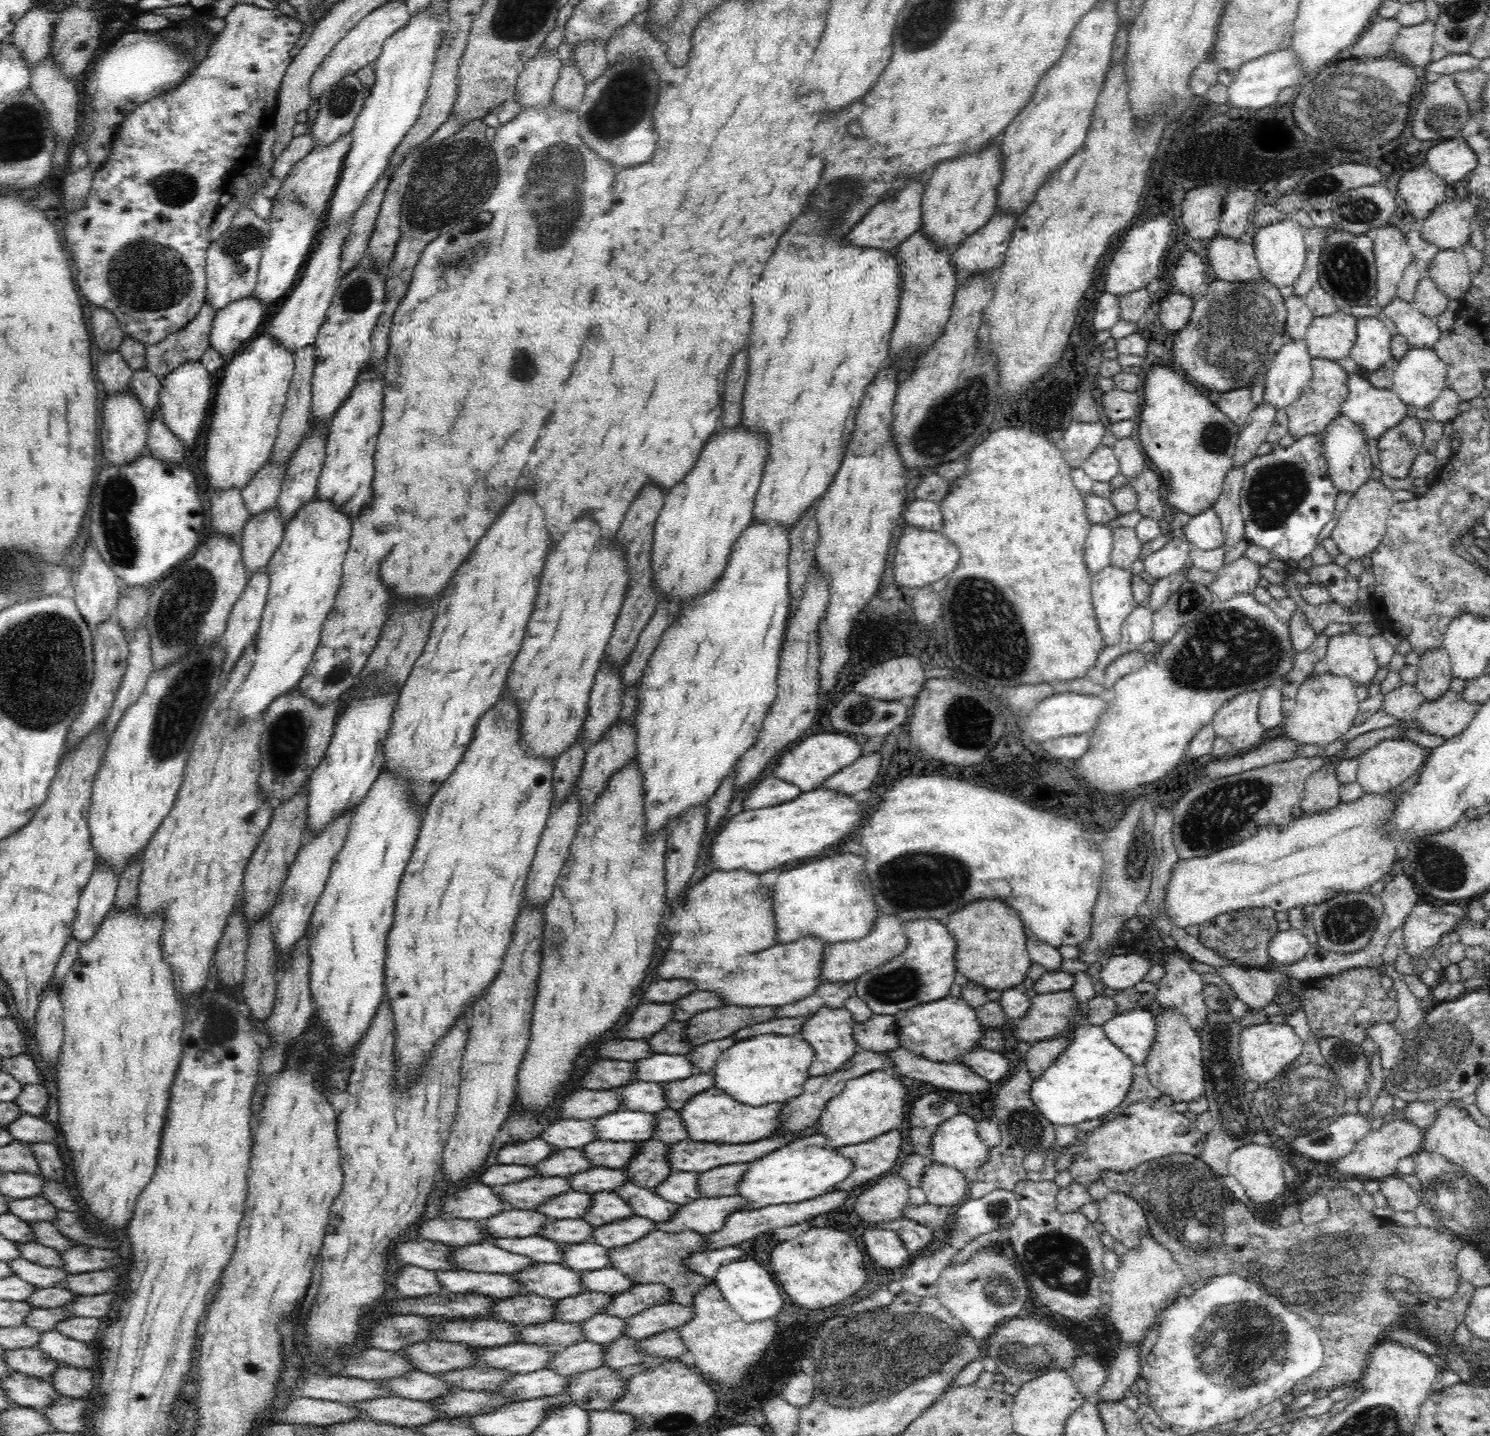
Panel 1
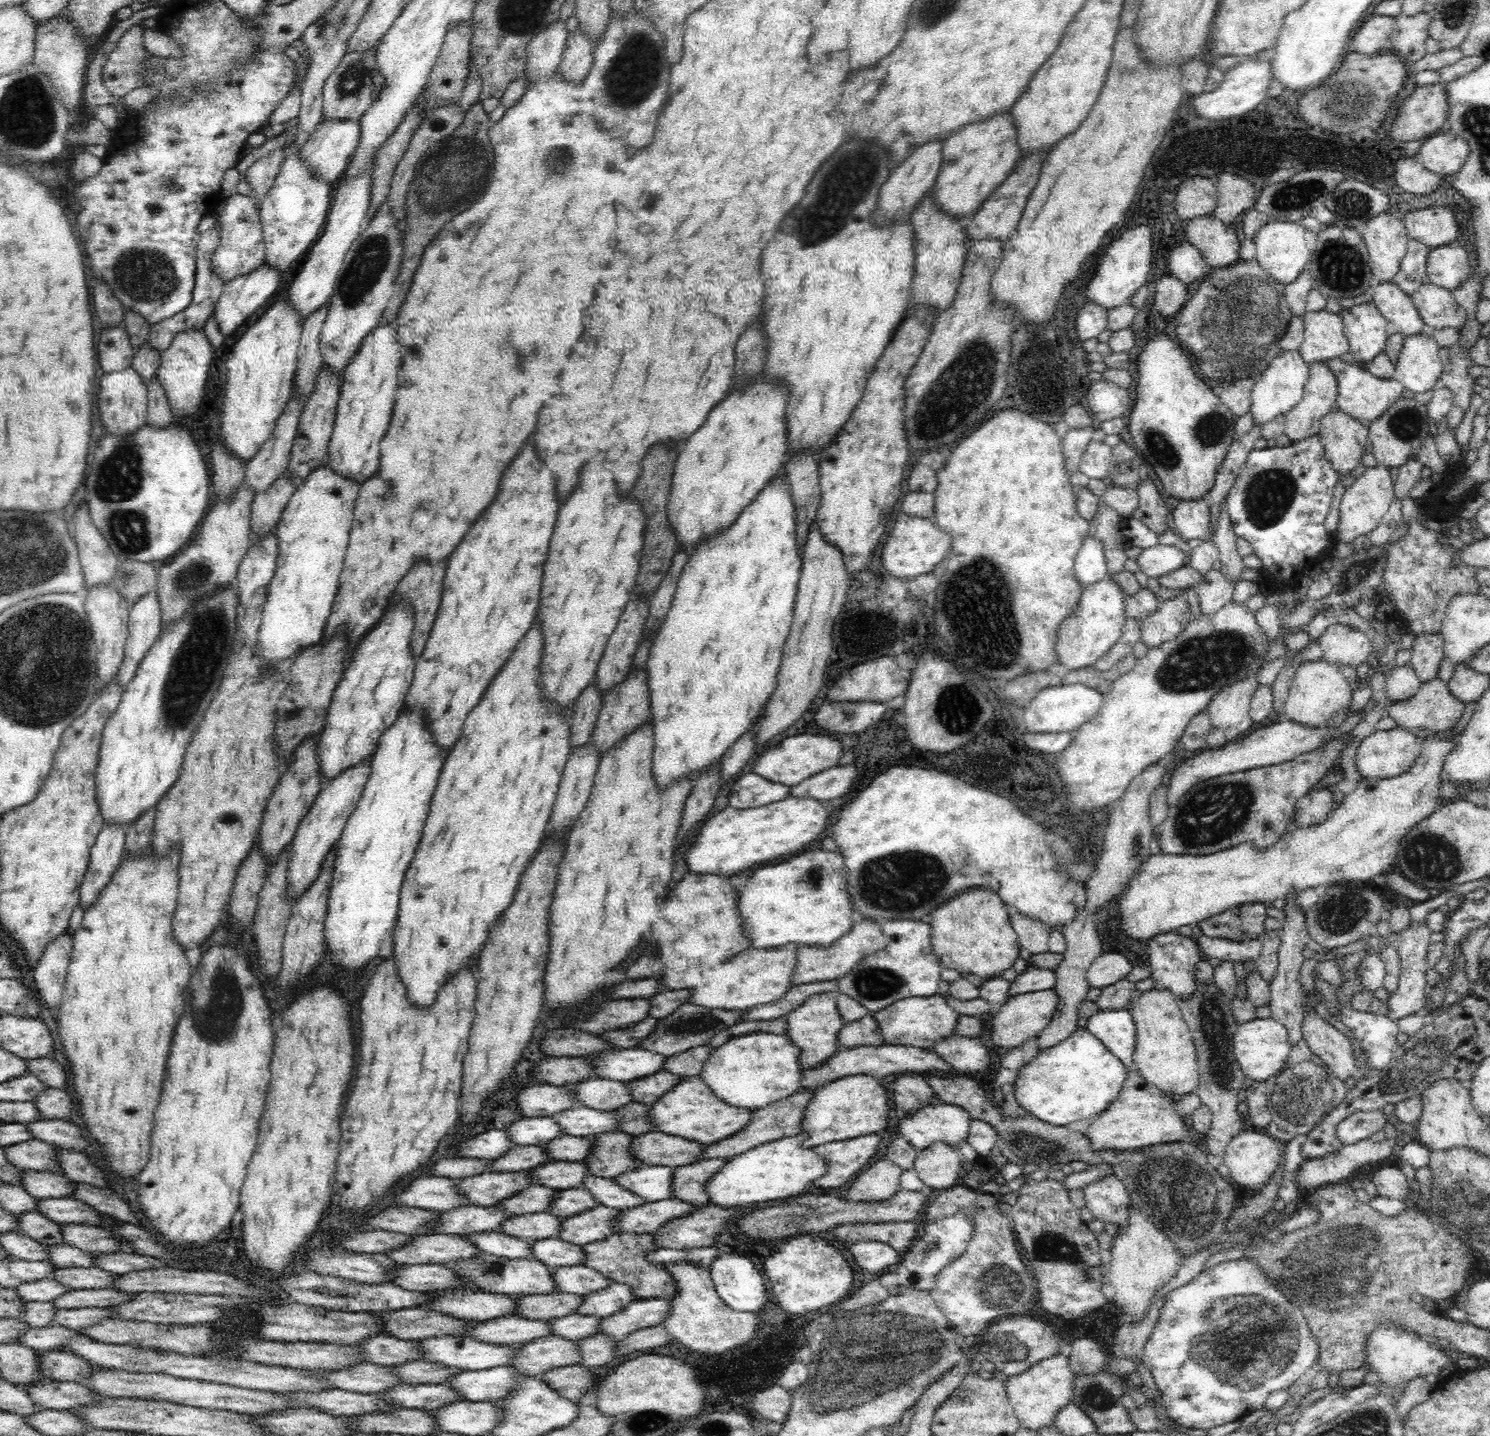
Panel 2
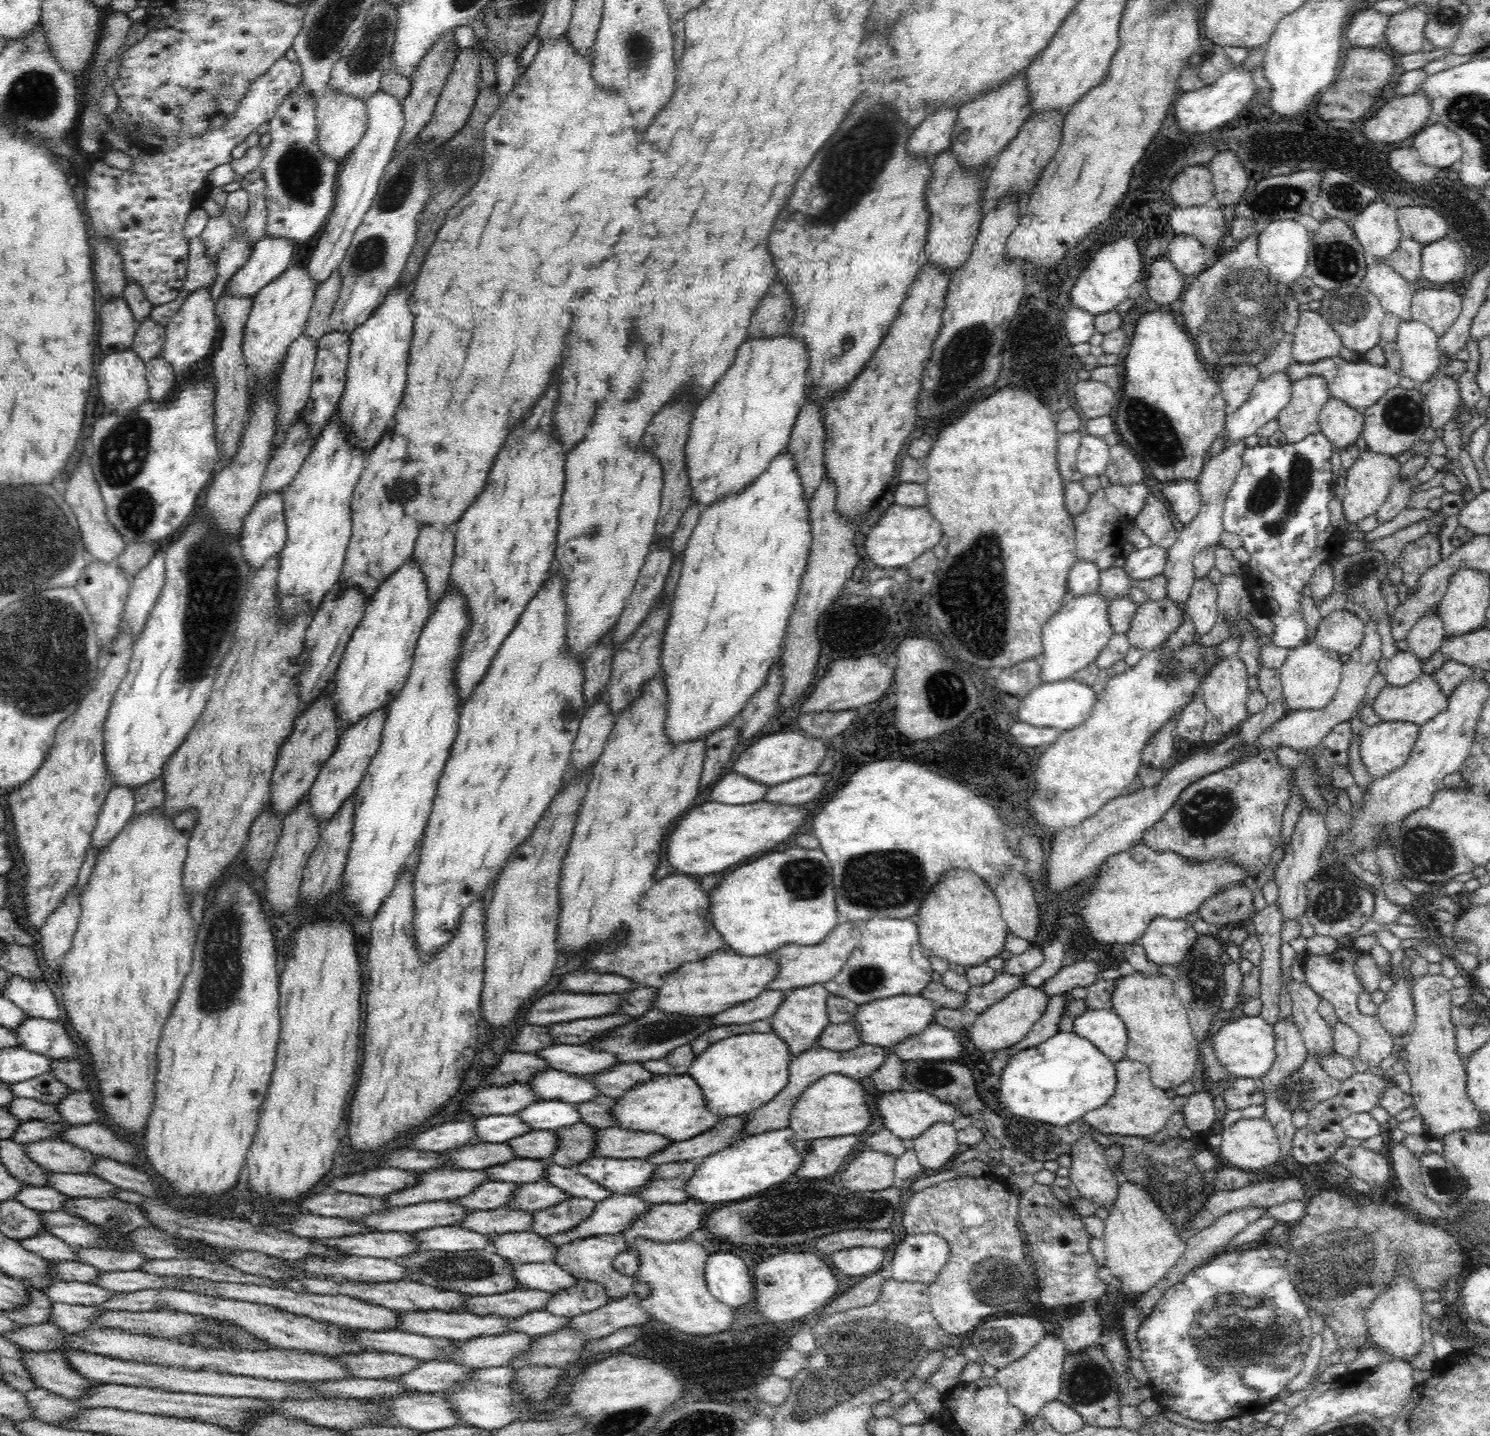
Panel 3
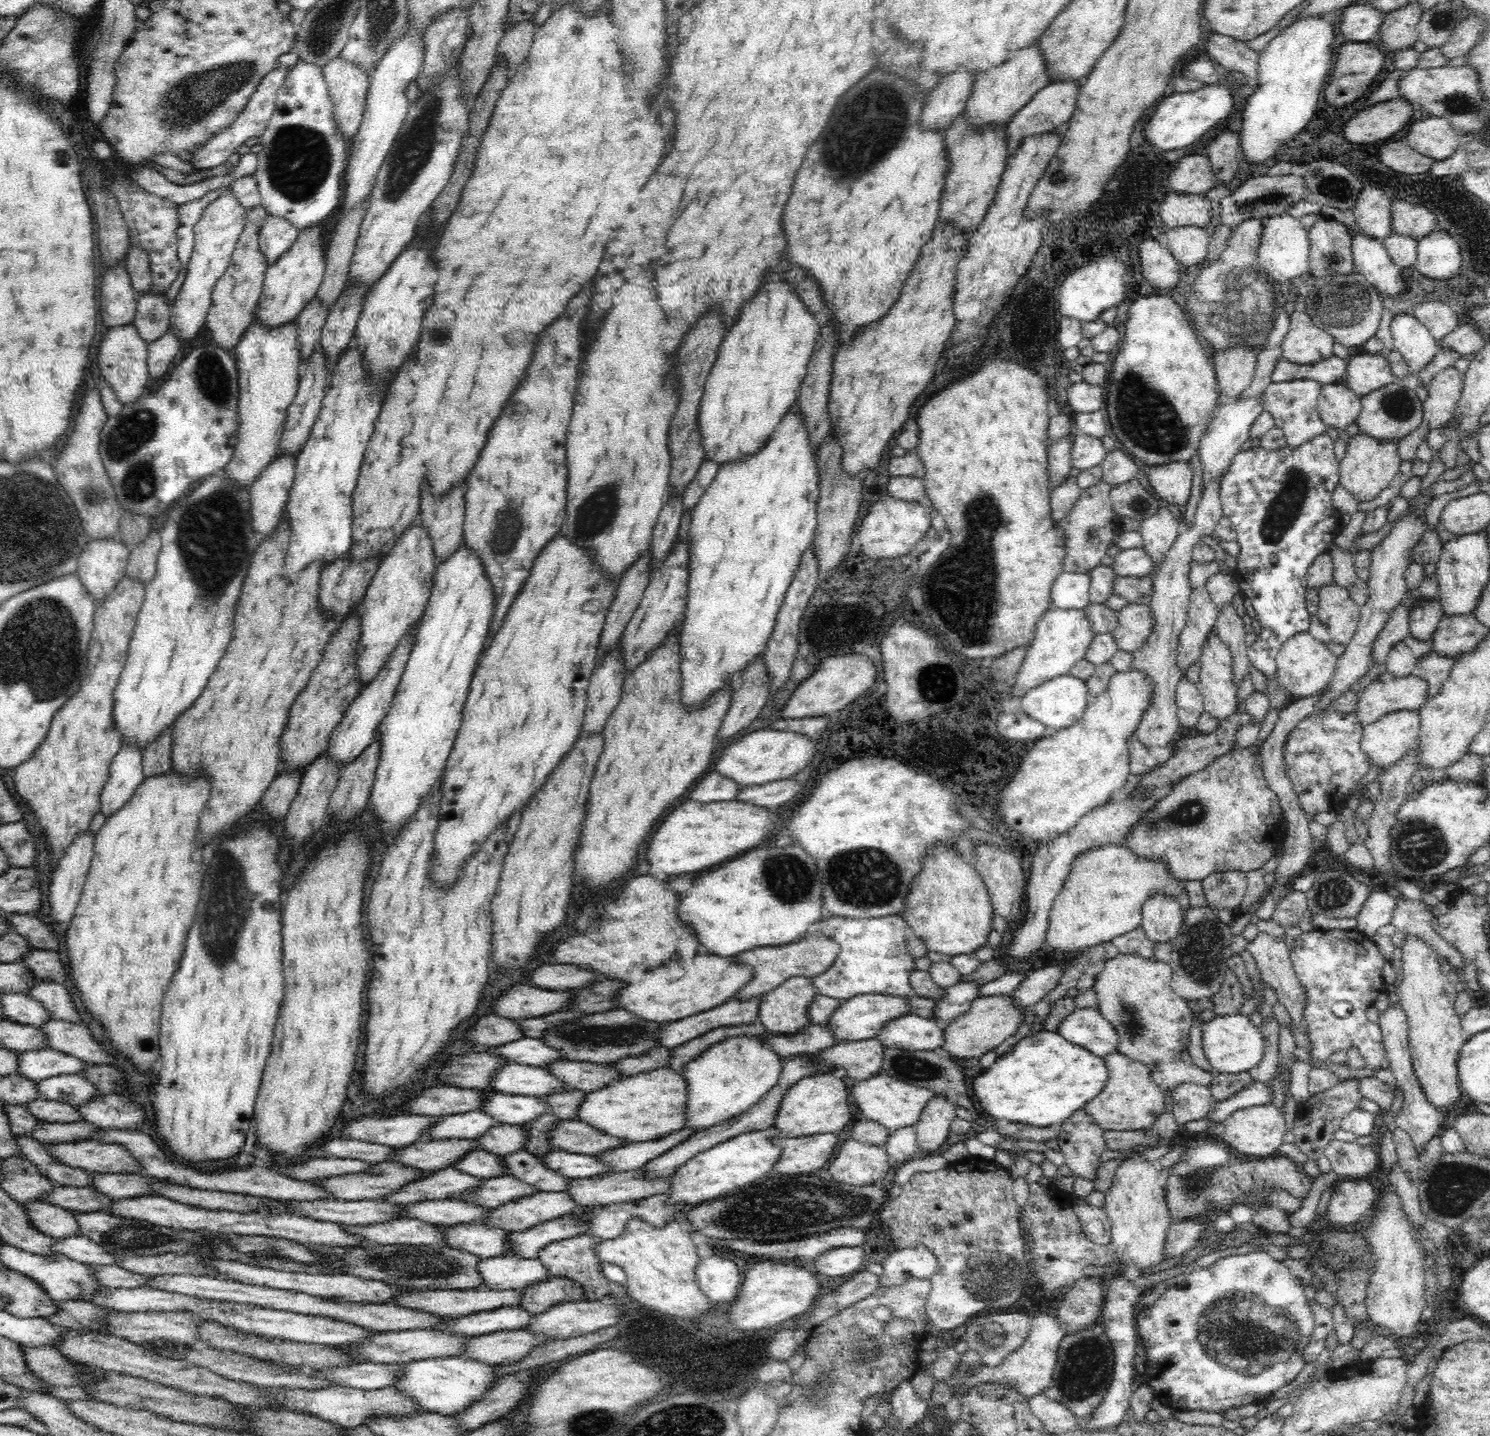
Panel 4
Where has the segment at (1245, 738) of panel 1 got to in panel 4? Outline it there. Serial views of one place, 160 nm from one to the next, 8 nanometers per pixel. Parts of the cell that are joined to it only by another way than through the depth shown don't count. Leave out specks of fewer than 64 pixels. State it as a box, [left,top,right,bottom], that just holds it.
[1197,628,1238,719]

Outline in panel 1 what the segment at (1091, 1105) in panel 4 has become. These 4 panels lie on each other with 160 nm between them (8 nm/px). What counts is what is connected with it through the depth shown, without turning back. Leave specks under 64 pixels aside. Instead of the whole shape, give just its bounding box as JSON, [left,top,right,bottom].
[1068,1099,1207,1190]

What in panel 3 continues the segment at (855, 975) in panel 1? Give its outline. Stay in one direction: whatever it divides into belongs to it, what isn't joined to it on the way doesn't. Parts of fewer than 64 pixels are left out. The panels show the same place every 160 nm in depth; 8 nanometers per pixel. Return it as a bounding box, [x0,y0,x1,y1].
[767,921,859,990]

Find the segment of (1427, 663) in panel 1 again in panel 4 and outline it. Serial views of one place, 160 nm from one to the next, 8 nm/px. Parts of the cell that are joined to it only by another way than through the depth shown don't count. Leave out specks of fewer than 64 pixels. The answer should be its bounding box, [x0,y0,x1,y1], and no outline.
[1410,597,1443,640]

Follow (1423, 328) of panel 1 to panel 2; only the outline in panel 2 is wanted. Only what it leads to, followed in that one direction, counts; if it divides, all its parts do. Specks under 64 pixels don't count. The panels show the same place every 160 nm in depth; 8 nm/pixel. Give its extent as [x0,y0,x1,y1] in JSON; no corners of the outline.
[1372,283,1424,336]

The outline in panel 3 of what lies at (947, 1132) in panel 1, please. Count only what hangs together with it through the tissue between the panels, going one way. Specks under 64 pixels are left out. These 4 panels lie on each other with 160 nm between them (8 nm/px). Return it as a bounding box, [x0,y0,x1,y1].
[874,1088,957,1141]

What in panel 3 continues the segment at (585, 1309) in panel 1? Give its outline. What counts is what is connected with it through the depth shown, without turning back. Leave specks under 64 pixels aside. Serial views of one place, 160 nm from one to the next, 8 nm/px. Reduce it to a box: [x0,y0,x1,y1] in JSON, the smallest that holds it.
[466,1289,554,1318]

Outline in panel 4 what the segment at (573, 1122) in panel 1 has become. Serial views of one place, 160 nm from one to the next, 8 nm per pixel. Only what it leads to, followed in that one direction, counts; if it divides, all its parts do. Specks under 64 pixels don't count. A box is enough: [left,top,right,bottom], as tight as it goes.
[429,1111,498,1140]

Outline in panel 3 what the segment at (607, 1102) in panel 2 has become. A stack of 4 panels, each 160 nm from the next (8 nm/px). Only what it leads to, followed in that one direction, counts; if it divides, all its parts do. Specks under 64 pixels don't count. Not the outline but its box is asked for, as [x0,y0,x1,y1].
[525,1069,599,1104]

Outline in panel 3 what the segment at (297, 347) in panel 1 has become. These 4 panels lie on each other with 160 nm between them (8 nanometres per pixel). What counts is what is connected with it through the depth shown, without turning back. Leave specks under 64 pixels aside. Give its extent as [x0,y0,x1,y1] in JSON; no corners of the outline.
[306,87,404,286]

